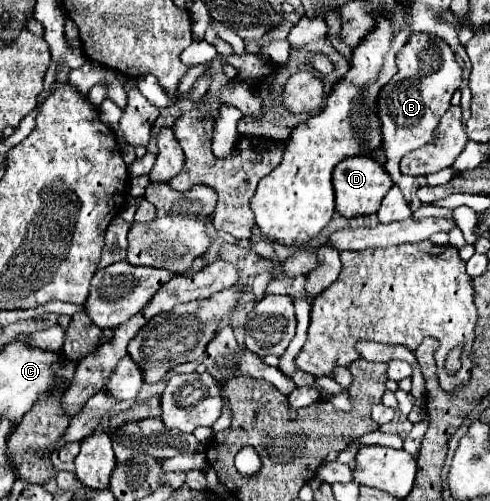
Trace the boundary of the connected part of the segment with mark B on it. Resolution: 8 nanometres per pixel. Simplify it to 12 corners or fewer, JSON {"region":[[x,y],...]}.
{"region":[[412,33],[378,95],[388,157],[430,141],[462,83],[440,37]]}

